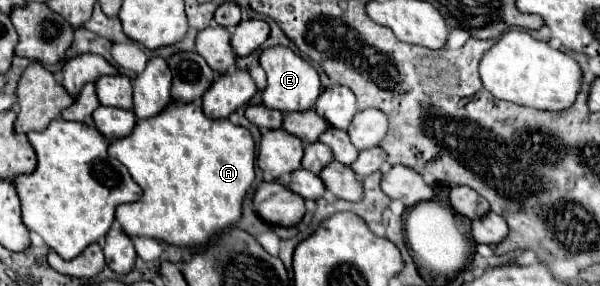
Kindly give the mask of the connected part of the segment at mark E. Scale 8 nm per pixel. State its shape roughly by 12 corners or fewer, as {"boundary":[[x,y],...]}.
{"boundary":[[284,46],[260,66],[264,106],[306,112],[322,92],[318,72]]}

